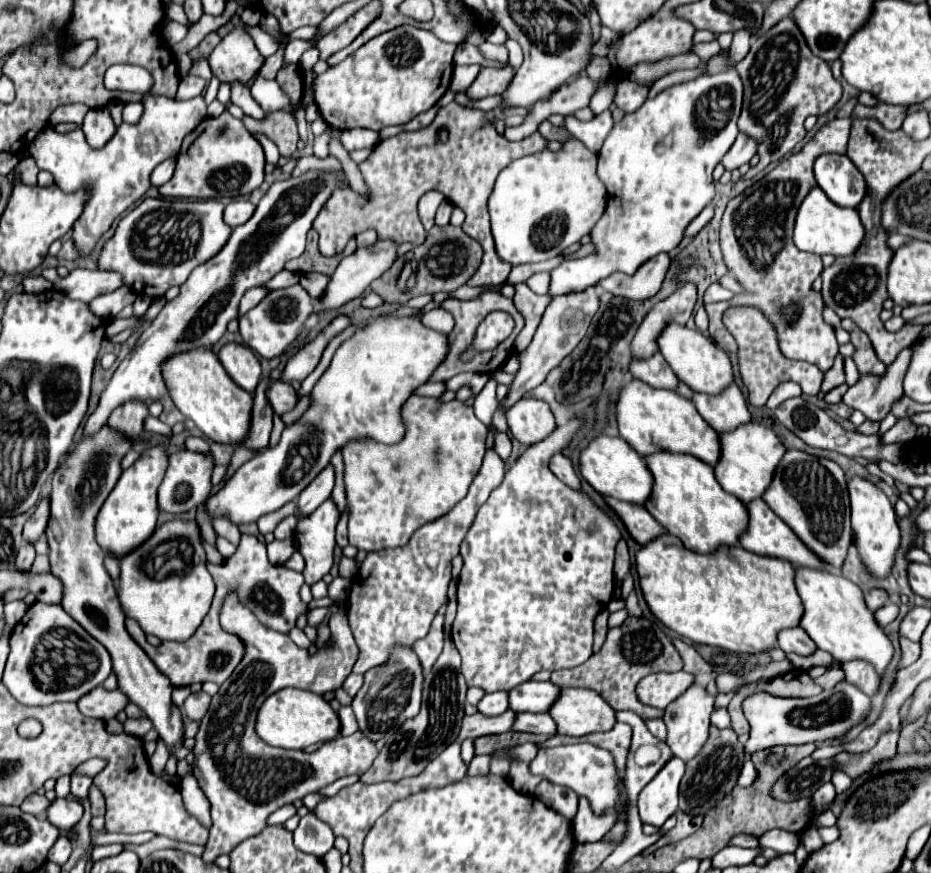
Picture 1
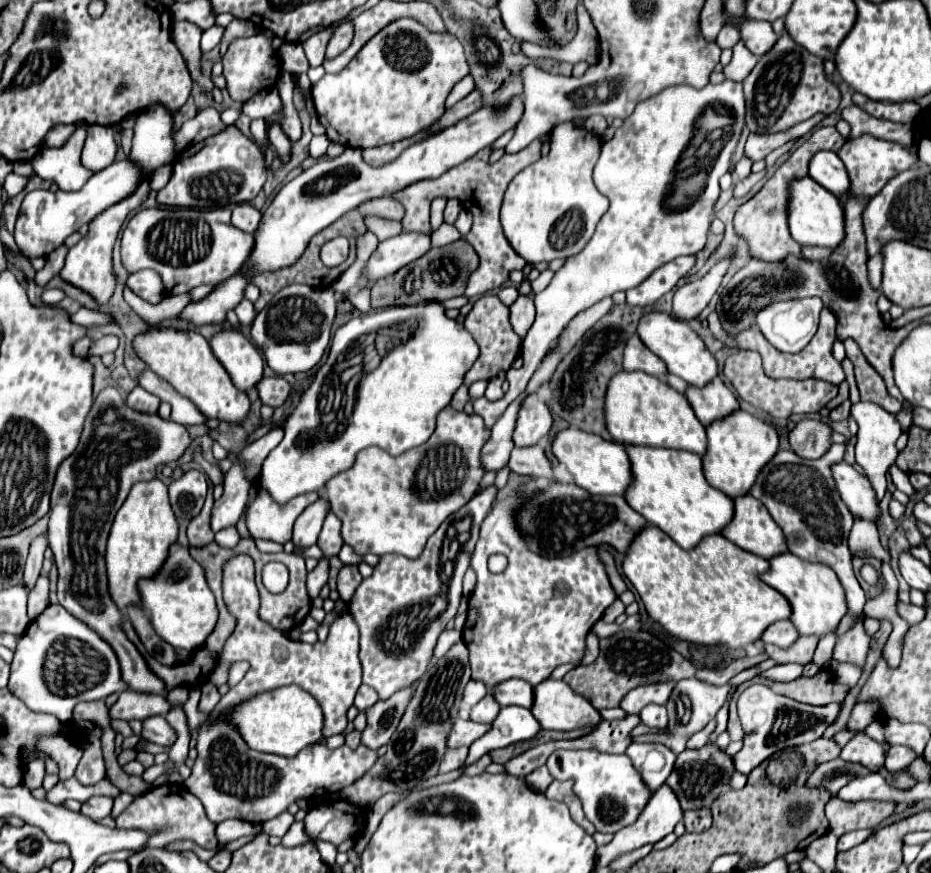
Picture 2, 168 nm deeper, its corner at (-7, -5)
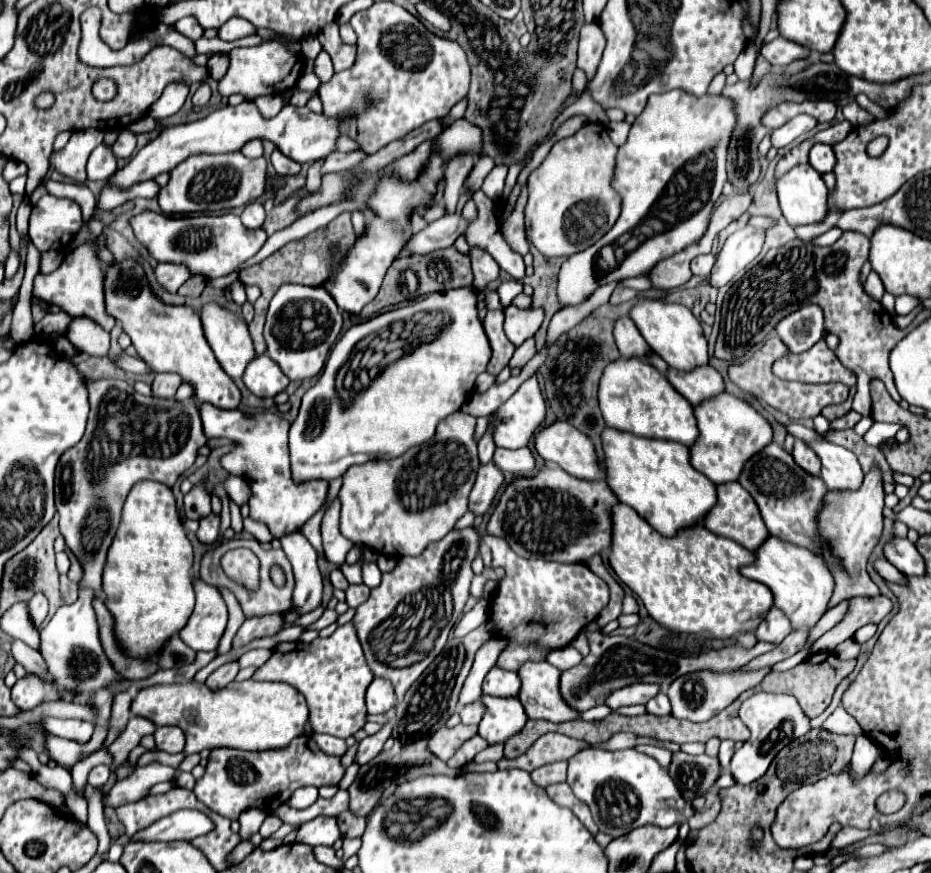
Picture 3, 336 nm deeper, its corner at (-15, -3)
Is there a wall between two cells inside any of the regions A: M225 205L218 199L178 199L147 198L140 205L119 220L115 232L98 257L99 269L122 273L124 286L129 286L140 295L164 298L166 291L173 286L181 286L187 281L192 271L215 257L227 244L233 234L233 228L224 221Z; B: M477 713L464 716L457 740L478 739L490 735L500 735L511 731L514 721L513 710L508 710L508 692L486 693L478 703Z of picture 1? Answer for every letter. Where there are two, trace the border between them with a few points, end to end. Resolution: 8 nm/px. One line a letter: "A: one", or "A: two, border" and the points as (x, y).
A: one
B: two, border (507, 710), (496, 715), (477, 712)

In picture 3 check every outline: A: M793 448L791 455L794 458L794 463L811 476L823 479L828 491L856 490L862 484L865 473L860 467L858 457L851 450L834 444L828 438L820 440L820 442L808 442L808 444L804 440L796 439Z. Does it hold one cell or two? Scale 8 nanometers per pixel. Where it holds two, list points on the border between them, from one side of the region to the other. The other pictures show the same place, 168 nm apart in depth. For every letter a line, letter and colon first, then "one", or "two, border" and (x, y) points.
A: two, border (807, 444), (820, 463), (818, 468), (819, 476)

